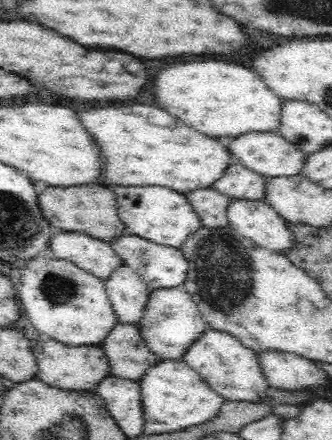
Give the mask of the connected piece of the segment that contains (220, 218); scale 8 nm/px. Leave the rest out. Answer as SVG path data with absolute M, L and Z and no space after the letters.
M212 188L190 190L184 196L193 208L193 213L201 220L201 225L209 229L228 225L226 209L232 201L230 197Z

